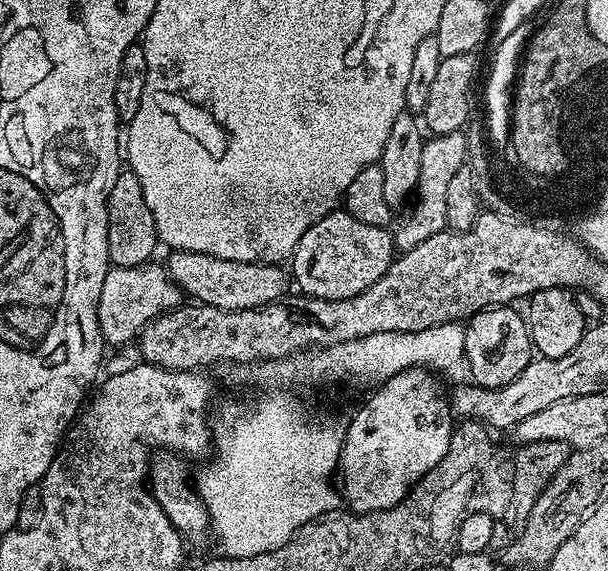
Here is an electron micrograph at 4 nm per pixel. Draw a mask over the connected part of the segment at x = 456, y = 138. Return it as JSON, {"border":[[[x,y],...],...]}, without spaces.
{"border":[[[462,131],[431,138],[424,143],[421,150],[421,178],[415,187],[415,195],[406,209],[407,216],[400,218],[399,225],[397,220],[393,228],[393,239],[399,252],[413,250],[413,246],[425,242],[425,238],[433,238],[433,234],[447,228],[445,198],[449,191],[449,182],[453,174],[457,174],[457,170],[461,170],[468,163],[467,158],[469,158],[467,137]]]}

